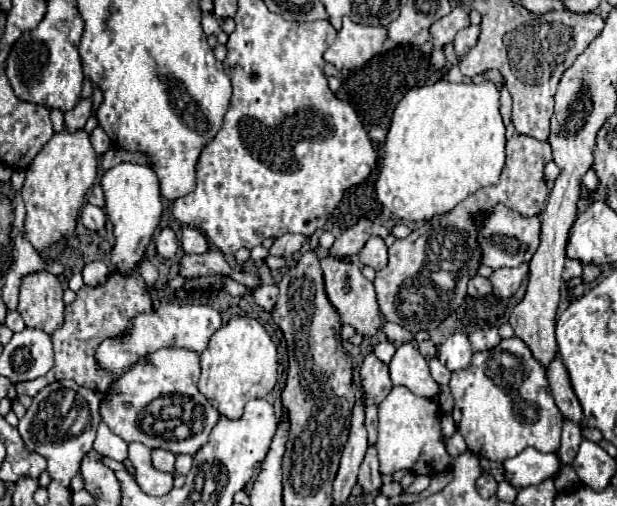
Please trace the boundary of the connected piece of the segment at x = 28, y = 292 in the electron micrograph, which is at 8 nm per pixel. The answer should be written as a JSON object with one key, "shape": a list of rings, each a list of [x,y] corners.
{"shape":[[[47,270],[23,276],[19,288],[17,312],[29,328],[41,328],[53,334],[63,322],[63,288],[57,276]]]}

